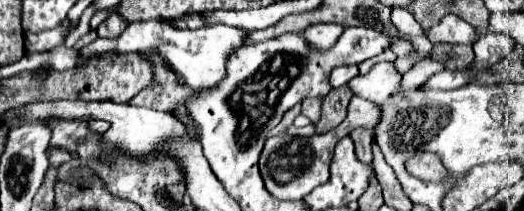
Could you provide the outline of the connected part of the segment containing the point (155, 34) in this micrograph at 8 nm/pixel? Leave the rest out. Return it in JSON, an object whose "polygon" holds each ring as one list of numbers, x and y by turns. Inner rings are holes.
{"polygon":[[152,19,152,21,142,21,142,23,134,23,128,25,128,29,116,37,116,39,96,39,90,45,86,45,80,51,80,59,78,65,82,65,92,53,100,55,106,51,116,51,116,53,130,53,130,51,140,51,140,49,158,49,158,53,162,53,162,57,178,71,186,77,186,85,192,89,212,89,214,85,218,85,218,81,222,81,222,77,226,77,226,61,230,59,230,55,240,49,246,43,248,31,246,29,234,29,230,25,214,25,214,27,204,27,204,29,196,29,196,31,178,31,172,29,166,21,160,19]]}

